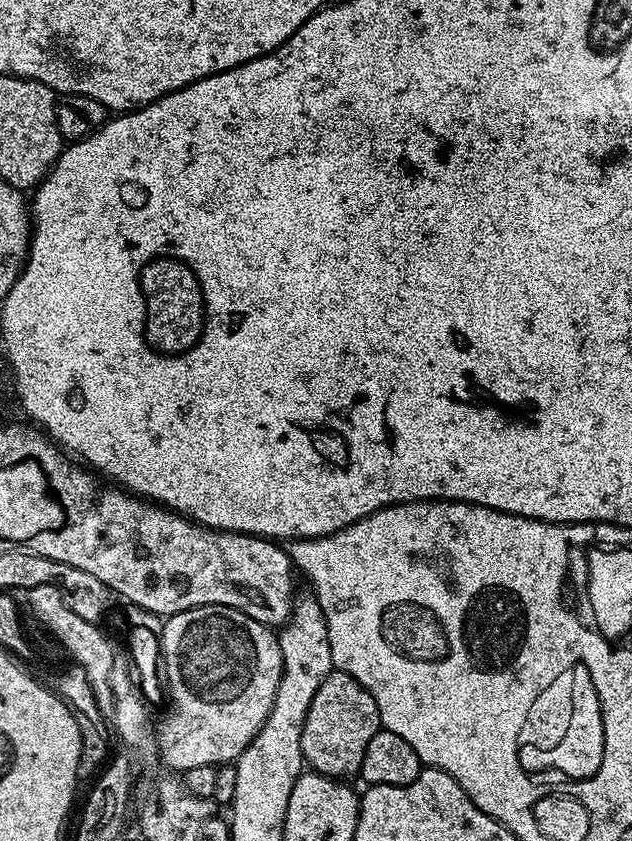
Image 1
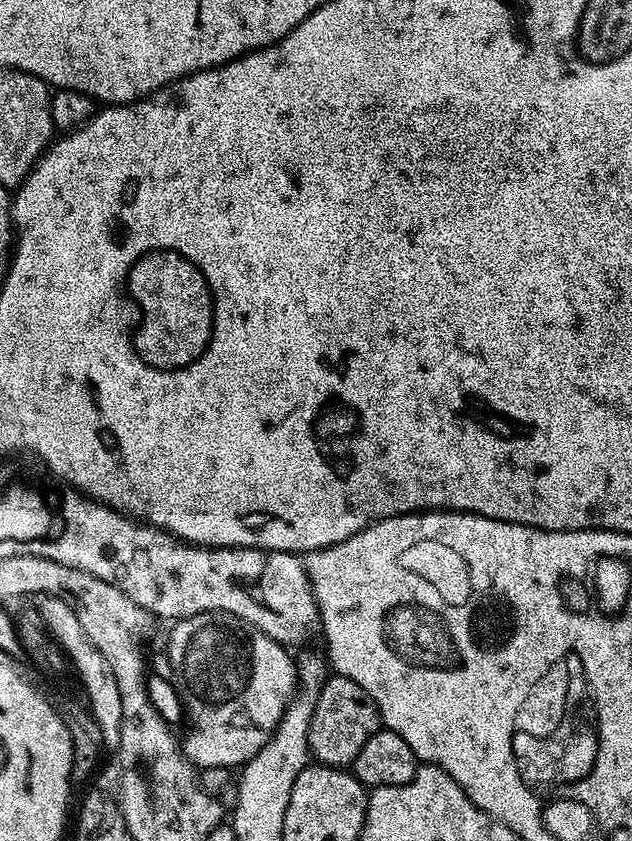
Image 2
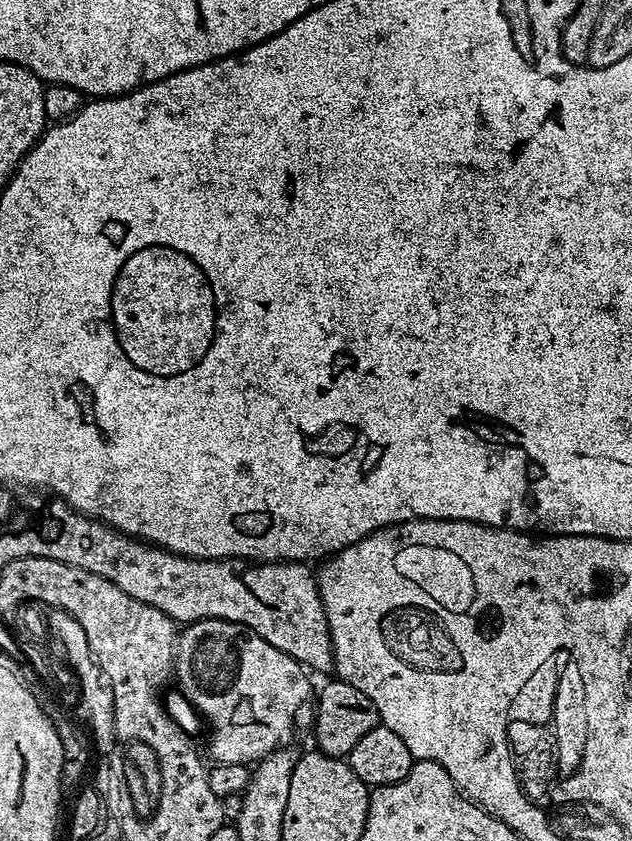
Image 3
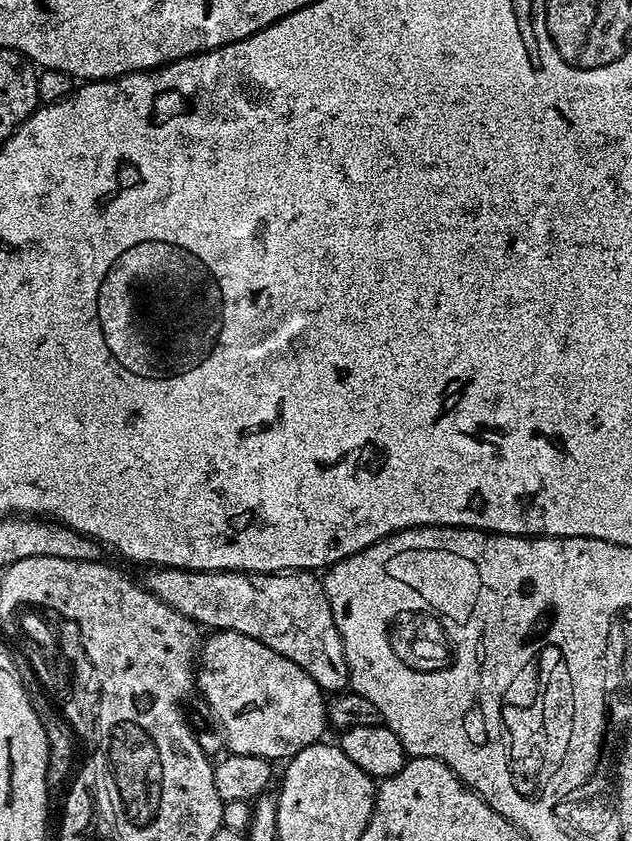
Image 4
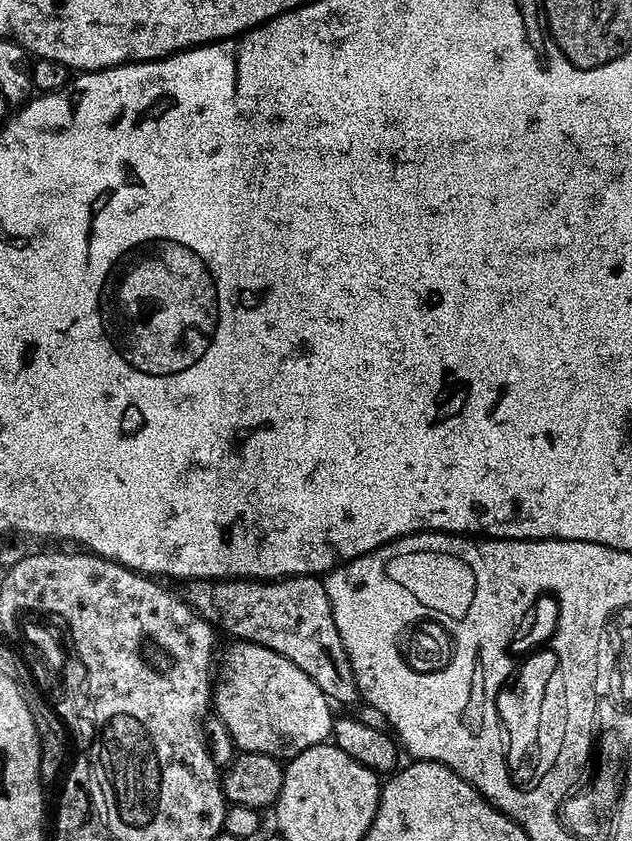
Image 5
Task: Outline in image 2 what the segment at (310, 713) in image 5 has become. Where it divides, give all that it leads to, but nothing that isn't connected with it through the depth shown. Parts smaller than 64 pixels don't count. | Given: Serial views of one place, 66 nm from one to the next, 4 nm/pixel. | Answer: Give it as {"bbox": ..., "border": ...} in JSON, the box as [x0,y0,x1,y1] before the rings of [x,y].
{"bbox":[168,612,298,769],"border":[[[203,612],[171,625],[168,664],[188,711],[192,729],[182,736],[182,751],[197,769],[239,769],[274,734],[289,700],[298,691],[289,649],[257,628],[222,612]]]}

